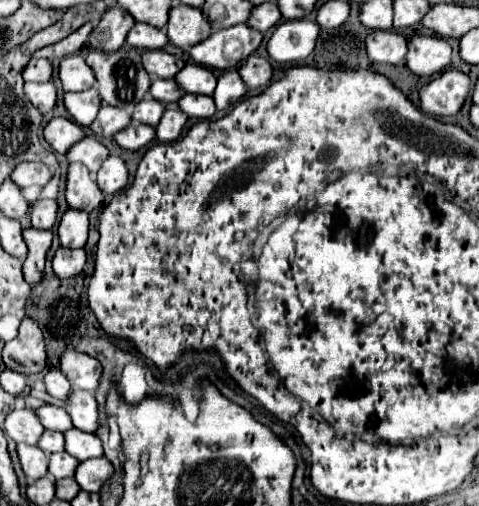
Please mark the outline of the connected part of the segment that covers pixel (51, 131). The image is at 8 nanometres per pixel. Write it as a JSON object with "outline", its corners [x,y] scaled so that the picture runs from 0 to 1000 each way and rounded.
{"outline":[[[109,233],[96,249],[92,249],[92,277],[121,300],[121,304],[138,304],[146,296],[146,289],[154,289],[163,277],[171,277],[180,265],[175,257],[142,237],[142,233]]]}

